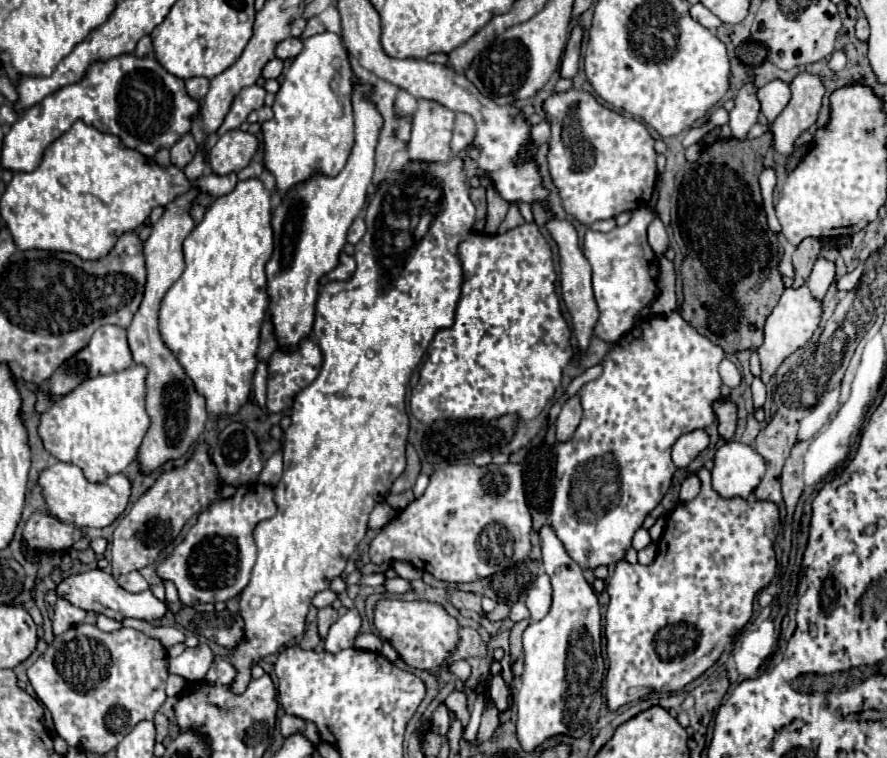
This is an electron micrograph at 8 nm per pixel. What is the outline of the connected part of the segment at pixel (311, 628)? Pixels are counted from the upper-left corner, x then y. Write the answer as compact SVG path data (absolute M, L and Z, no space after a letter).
M309 623L305 635L303 635L301 643L299 643L299 647L301 649L315 649L319 643L321 643L321 637L317 633L317 623Z

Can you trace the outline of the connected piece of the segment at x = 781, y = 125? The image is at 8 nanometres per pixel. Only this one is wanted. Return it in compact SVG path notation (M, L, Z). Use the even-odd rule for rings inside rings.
M801 73L797 75L791 83L791 101L785 107L785 111L775 119L773 125L763 127L763 125L753 125L753 129L749 131L747 139L755 139L761 137L765 131L773 131L775 133L775 149L783 155L791 155L793 153L793 143L795 139L815 123L817 119L817 109L821 105L821 99L825 95L823 83L819 77L809 75L809 73Z

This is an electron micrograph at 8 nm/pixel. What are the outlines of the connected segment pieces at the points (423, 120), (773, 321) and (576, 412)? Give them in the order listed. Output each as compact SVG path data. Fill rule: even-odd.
M419 101L407 145L411 161L449 161L455 113L435 101Z
M805 285L799 289L783 291L779 303L775 305L775 309L771 311L771 315L765 321L765 341L757 349L757 355L761 359L761 369L763 369L763 373L761 373L763 381L769 381L771 375L777 371L777 367L783 363L783 359L811 339L813 331L819 325L819 317L821 317L821 303L813 299L813 295L809 293L809 289Z
M573 395L571 399L567 399L557 417L557 441L567 441L573 435L573 431L581 423L581 413L581 397Z

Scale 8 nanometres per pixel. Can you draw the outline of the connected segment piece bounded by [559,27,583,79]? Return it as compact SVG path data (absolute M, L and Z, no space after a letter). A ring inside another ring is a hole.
M575 27L571 31L571 37L567 41L567 47L565 47L565 53L563 53L563 61L561 61L561 77L565 79L571 79L575 77L577 73L577 67L579 67L579 55L581 55L581 39L583 39L583 31L581 27Z

